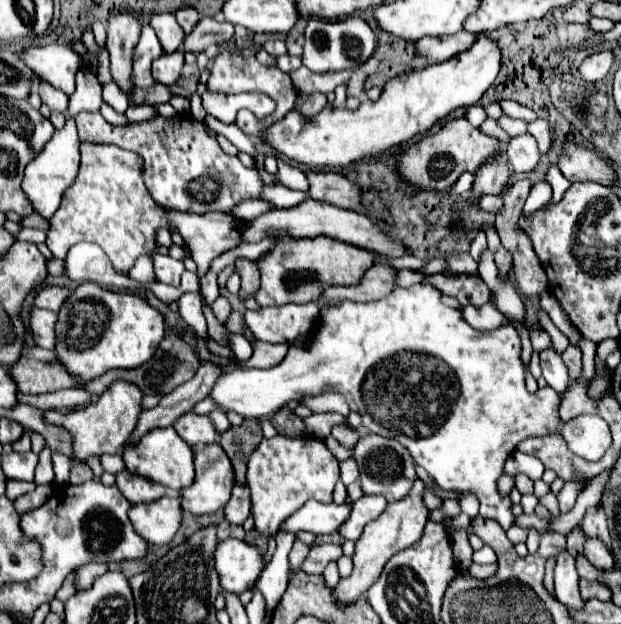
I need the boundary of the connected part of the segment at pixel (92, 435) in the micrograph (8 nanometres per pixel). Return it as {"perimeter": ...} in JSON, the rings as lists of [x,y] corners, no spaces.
{"perimeter":[[[114,382],[94,404],[86,406],[84,410],[74,410],[68,414],[55,410],[48,410],[44,415],[47,422],[64,426],[74,438],[74,454],[76,458],[84,460],[86,456],[100,456],[100,454],[118,454],[122,452],[124,444],[130,440],[136,422],[142,414],[142,390],[130,382]]]}

